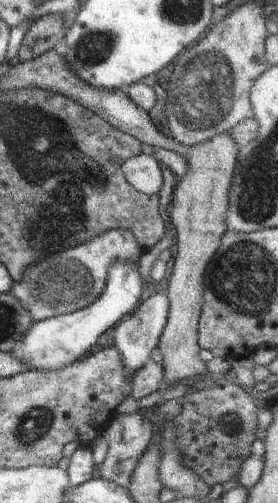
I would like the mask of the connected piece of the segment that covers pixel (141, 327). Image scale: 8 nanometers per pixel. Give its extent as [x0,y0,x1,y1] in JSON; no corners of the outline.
[113,290,168,376]

